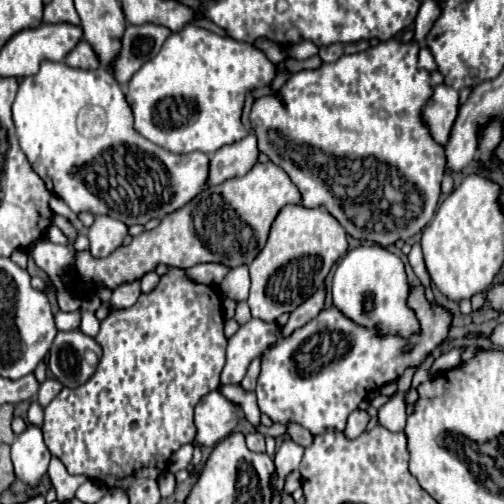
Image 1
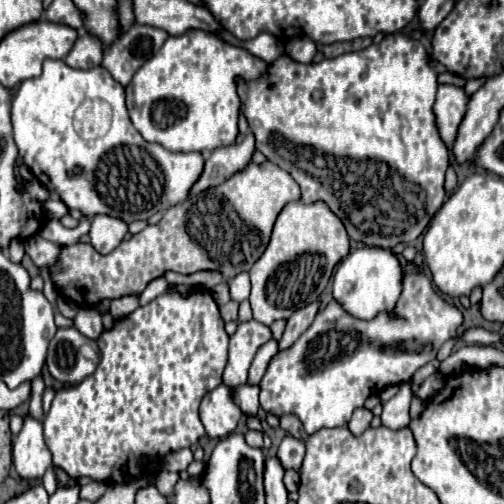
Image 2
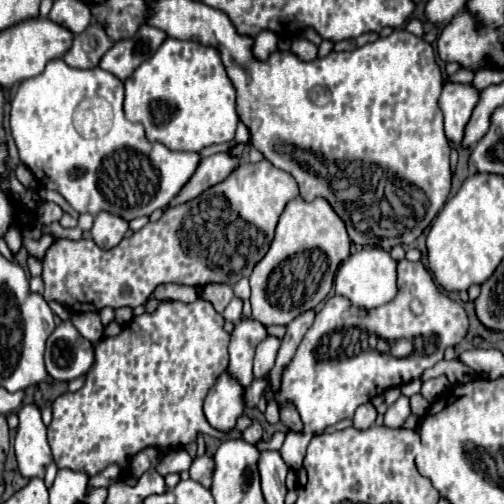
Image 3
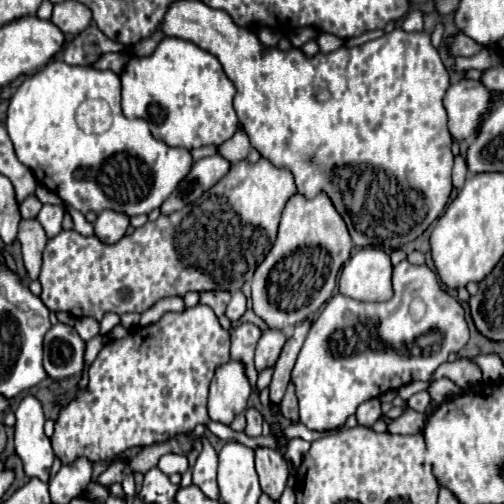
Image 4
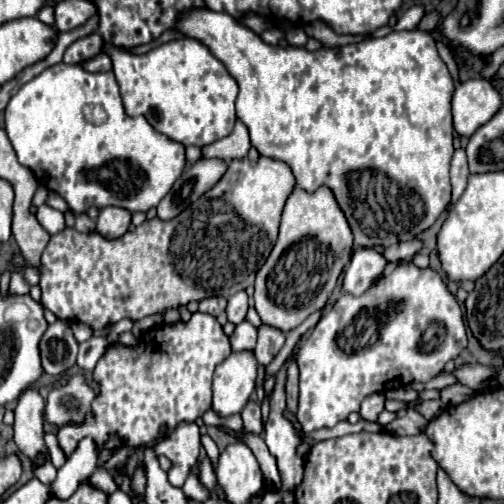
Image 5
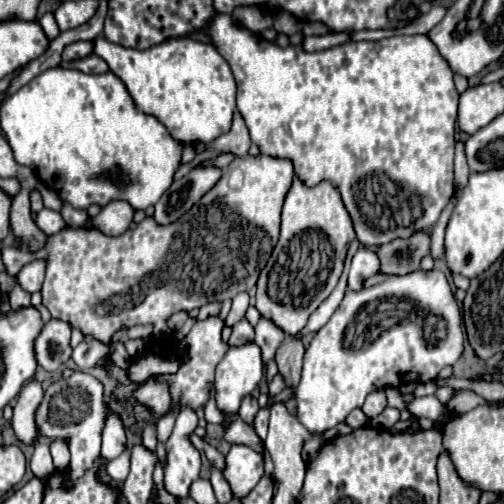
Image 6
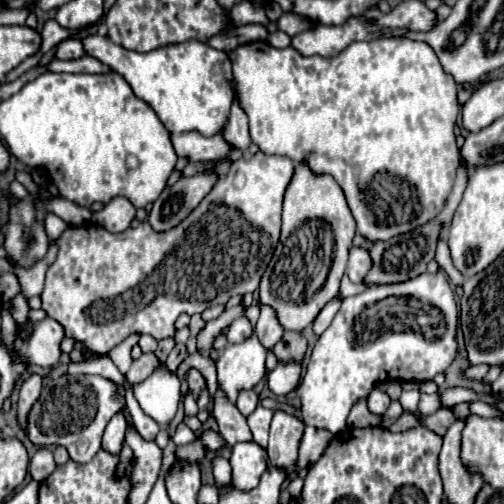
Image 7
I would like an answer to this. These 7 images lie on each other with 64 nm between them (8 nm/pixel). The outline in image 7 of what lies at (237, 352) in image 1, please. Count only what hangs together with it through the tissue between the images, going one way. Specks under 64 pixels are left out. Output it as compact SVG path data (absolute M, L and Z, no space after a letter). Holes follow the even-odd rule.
M246 316L234 320L230 326L228 326L228 342L234 344L234 342L242 342L246 338L252 336L252 324L248 322Z

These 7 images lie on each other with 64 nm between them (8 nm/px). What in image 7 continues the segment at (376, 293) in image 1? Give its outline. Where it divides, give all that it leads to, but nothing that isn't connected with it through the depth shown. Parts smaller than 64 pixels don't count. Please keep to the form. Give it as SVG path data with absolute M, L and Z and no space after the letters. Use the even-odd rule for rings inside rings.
M350 248L350 260L348 260L348 278L350 278L350 282L354 282L354 284L362 282L370 268L372 268L370 252L364 250L364 248Z

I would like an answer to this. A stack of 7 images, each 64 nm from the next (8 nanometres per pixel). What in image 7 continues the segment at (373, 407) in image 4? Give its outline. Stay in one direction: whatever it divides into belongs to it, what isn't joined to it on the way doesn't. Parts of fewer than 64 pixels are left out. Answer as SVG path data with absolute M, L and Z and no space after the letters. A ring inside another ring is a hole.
M374 388L374 390L370 392L370 396L368 396L368 410L370 410L372 414L382 414L382 412L388 410L388 406L390 406L388 394L382 392L382 390L378 390L378 388Z

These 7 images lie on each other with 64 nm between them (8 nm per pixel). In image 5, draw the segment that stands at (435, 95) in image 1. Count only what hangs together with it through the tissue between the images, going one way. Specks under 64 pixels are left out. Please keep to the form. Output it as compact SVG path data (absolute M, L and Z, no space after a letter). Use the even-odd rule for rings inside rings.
M466 80L452 94L452 124L460 136L470 138L502 106L498 90L488 80Z

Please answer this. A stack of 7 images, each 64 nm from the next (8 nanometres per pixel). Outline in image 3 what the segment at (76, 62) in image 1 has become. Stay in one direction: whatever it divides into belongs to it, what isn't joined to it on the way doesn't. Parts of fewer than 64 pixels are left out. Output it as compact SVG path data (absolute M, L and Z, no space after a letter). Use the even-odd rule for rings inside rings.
M92 22L82 34L74 36L74 44L62 60L72 68L96 68L110 46L112 40L96 22Z

